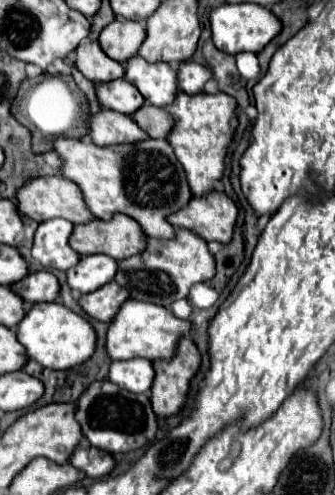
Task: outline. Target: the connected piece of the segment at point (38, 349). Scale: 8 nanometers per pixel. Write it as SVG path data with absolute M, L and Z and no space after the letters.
M56 301L34 303L18 323L16 337L24 345L26 355L48 369L70 369L74 365L80 365L94 353L96 347L96 333L92 325L84 317L76 315Z

